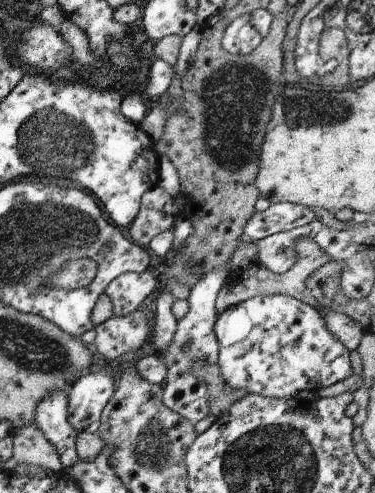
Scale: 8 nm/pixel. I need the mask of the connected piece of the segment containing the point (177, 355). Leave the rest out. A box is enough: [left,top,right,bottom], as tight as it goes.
[161,268,230,425]

